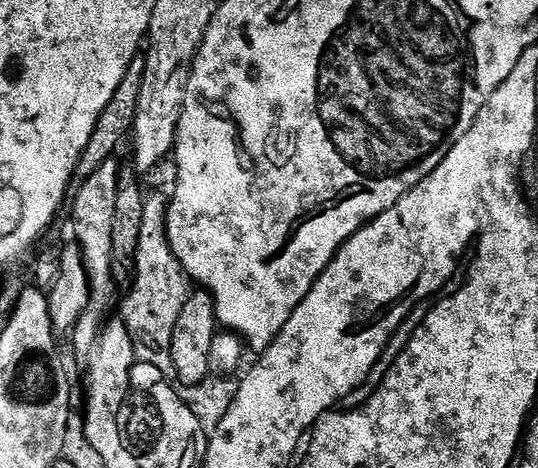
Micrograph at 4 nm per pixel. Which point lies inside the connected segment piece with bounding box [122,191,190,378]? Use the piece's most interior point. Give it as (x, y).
(159, 288)

